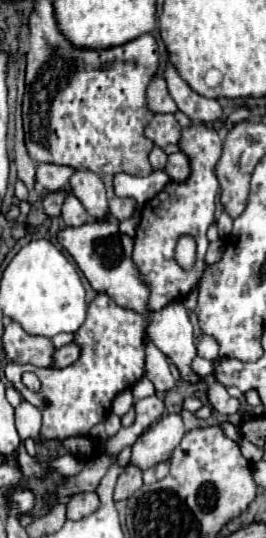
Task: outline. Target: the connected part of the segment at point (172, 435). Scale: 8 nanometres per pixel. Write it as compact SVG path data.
M179 413L161 417L159 423L153 423L133 443L131 465L137 465L137 469L147 471L151 465L165 461L167 457L171 457L173 449L179 445L183 435L185 435L185 427Z

